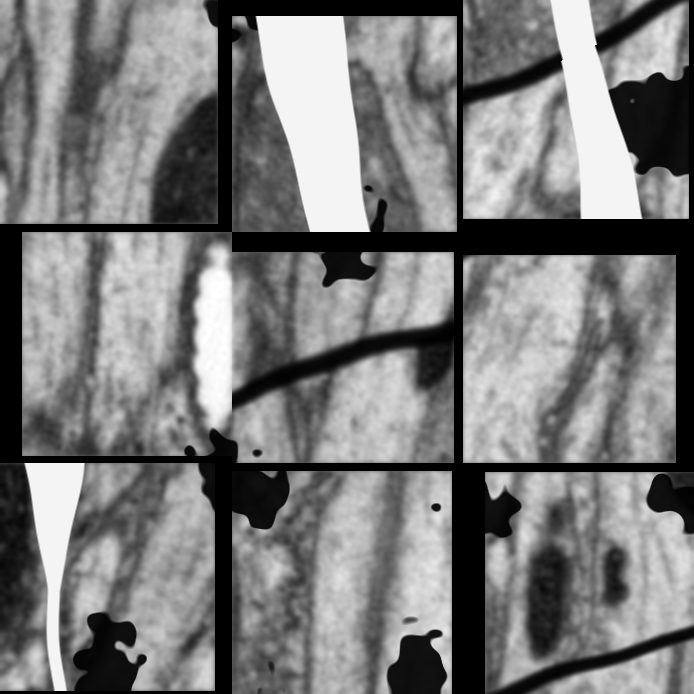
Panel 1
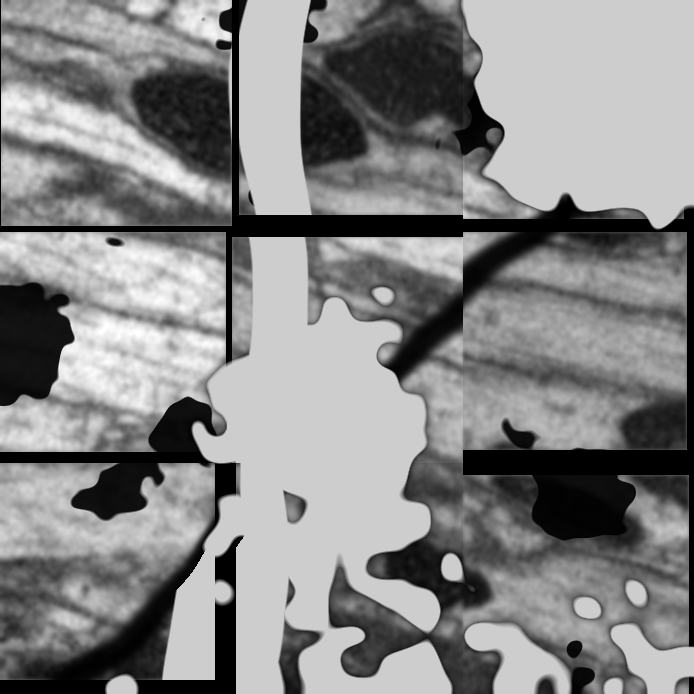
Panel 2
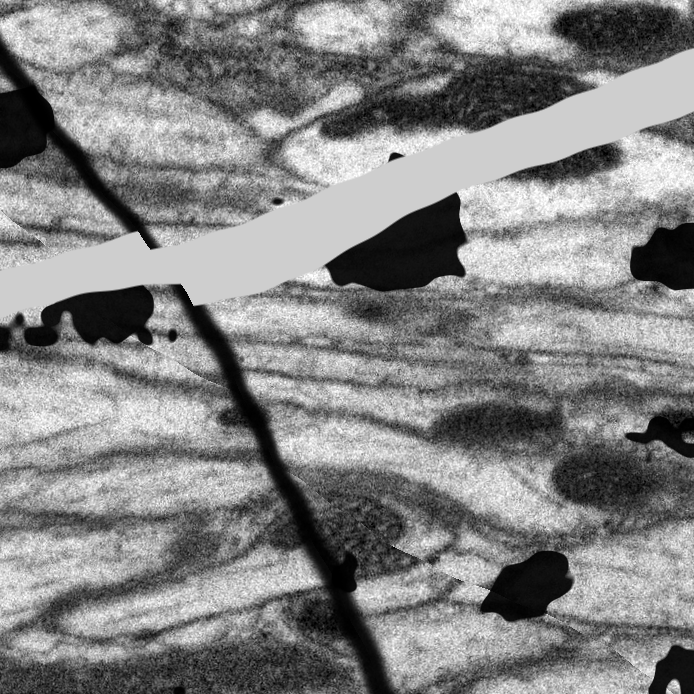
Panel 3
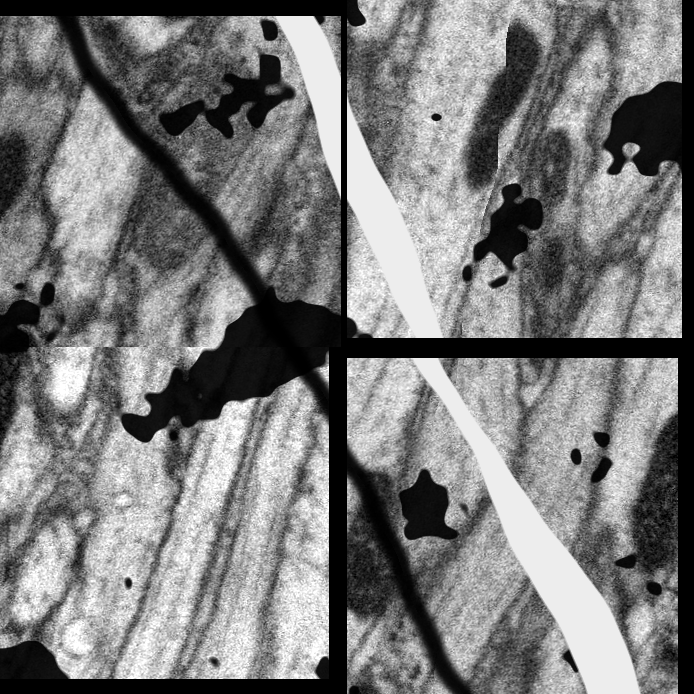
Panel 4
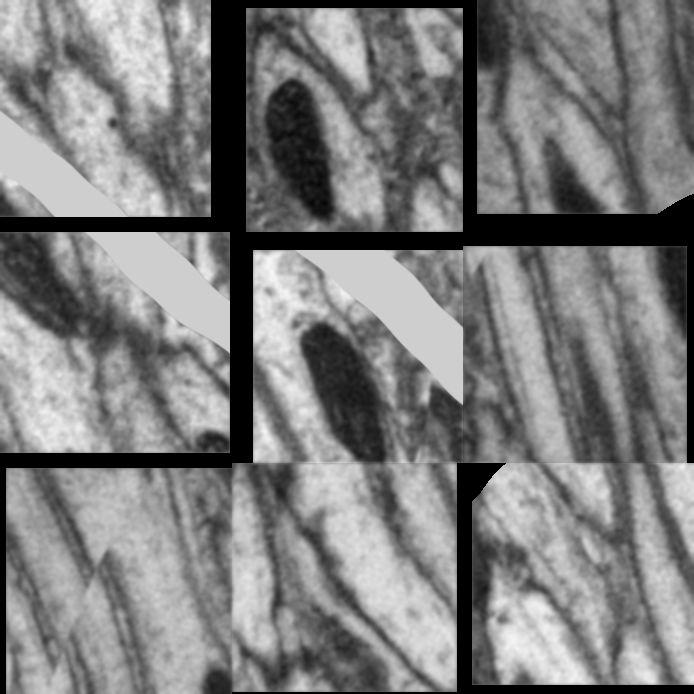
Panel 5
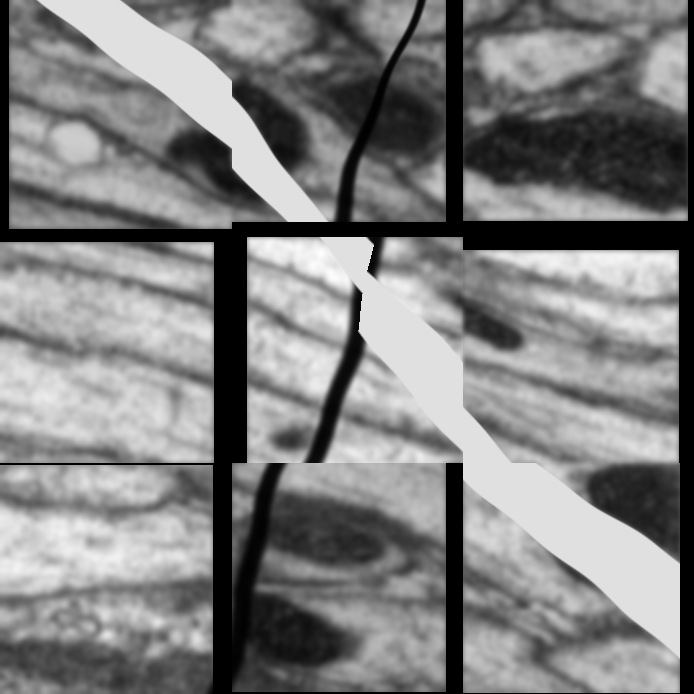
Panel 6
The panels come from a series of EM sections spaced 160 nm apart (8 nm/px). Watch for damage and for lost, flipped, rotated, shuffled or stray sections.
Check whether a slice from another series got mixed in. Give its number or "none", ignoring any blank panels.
none

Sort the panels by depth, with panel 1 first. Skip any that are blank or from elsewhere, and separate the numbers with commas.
1, 4, 5, 3, 6, 2

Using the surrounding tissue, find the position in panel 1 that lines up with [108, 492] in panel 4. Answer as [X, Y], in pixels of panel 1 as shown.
[176, 530]

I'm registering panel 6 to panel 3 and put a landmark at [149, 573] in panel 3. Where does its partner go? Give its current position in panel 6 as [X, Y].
[115, 561]

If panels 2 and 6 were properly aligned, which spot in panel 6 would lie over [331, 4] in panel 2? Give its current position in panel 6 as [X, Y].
[322, 25]

